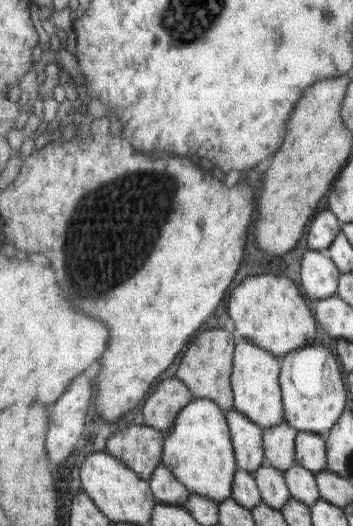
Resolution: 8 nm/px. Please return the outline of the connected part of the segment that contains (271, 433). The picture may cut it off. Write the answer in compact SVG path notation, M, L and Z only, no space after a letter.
M291 423L266 427L266 451L269 464L289 470L298 464L298 436L300 430Z

